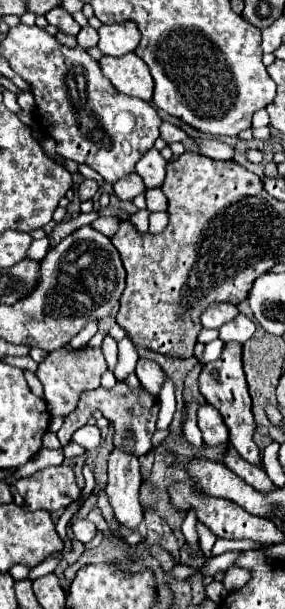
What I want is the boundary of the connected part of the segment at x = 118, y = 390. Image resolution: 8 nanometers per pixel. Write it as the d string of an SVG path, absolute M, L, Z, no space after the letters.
M117 382L111 390L95 388L91 392L83 392L81 400L79 400L79 406L69 416L65 416L65 424L57 432L57 438L59 438L61 446L67 446L71 442L71 436L75 434L75 430L85 426L87 418L95 410L103 412L103 416L107 416L107 420L115 428L115 432L119 432L119 444L123 444L121 450L125 450L133 456L143 456L151 450L151 436L155 432L159 400L155 396L151 396L145 388L135 390L135 388L129 388L125 382Z

